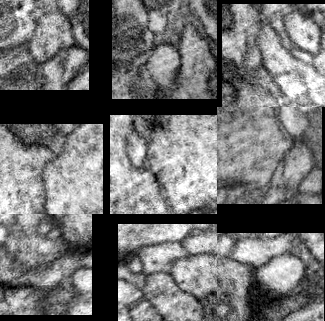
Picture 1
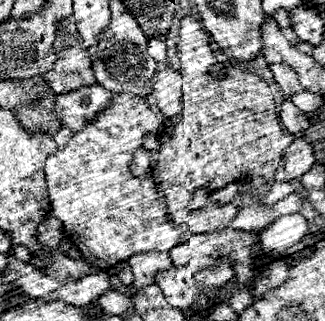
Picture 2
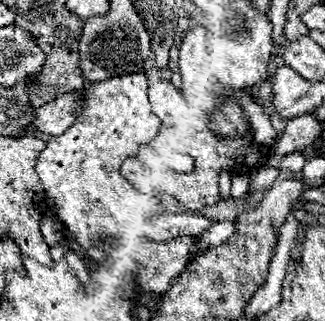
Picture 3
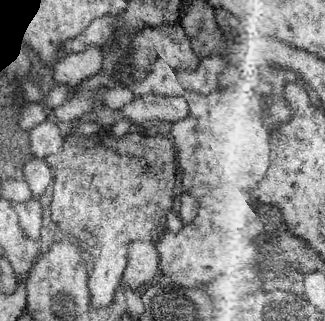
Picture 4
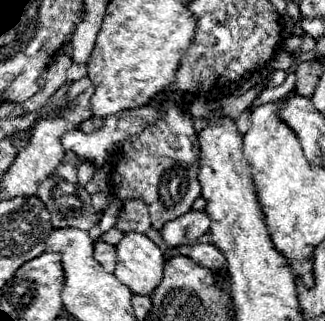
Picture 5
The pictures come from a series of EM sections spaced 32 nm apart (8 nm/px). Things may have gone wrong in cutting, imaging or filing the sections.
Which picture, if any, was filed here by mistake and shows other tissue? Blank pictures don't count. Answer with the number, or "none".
5

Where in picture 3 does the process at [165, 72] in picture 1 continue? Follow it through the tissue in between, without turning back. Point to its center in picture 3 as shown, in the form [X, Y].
[166, 102]

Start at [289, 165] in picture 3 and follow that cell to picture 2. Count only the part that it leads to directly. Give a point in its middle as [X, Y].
[298, 158]

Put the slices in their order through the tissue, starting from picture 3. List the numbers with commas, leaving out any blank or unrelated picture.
3, 4, 2, 1

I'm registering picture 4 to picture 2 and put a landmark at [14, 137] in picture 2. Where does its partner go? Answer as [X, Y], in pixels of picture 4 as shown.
[286, 206]

